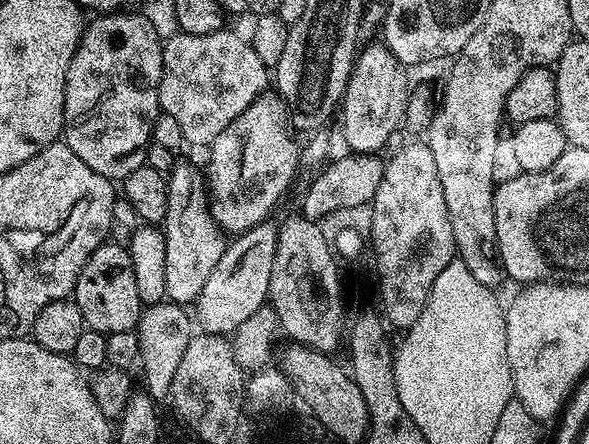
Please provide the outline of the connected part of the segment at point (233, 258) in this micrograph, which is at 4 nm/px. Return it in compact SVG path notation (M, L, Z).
M275 219L257 223L249 231L238 234L228 244L226 251L221 255L221 259L217 259L217 267L213 267L205 287L201 287L199 300L194 302L193 305L193 309L199 312L200 323L203 324L200 326L206 332L224 335L234 334L235 329L241 327L241 323L245 323L245 319L249 319L249 315L253 315L253 311L257 311L262 305L268 304L269 275L273 275L273 255L277 255L279 226L280 222L278 220L275 221Z

